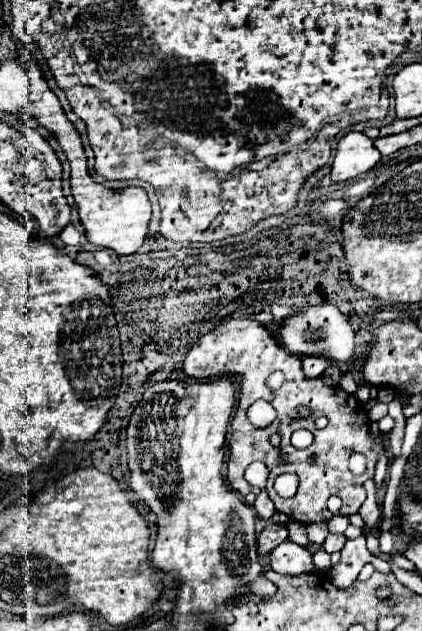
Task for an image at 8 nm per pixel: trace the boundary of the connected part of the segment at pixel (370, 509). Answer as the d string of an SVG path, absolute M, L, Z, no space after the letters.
M370 479L364 483L364 489L368 491L368 497L364 501L364 505L360 507L360 515L364 519L364 527L368 529L376 529L380 527L380 521L382 521L382 515L380 515L380 509L378 509L378 503L376 503L376 483Z

